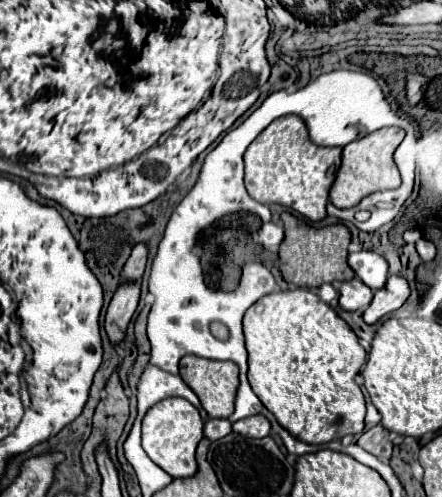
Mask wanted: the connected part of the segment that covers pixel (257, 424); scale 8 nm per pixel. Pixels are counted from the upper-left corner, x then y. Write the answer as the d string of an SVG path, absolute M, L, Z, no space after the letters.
M261 415L245 417L233 423L233 431L245 437L267 437L269 435L269 421Z

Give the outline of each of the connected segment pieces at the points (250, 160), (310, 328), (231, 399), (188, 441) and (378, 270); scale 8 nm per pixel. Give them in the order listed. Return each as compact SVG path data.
M285 115L265 127L245 151L247 193L265 205L279 203L311 221L321 221L327 211L329 189L341 165L341 147L319 147L309 141L307 127L297 115Z
M293 289L263 295L245 313L243 335L249 353L247 377L251 389L261 399L261 403L275 415L281 427L311 445L339 441L345 435L355 435L363 431L365 397L355 383L355 375L359 373L367 353L359 345L357 335L351 331L351 327L327 303L323 303L315 291Z
M187 355L179 361L179 375L195 391L209 417L229 417L235 411L239 369L231 361L209 361Z
M181 397L163 399L161 403L155 403L143 417L143 427L141 427L143 449L149 455L149 459L157 463L163 471L167 471L171 477L195 475L197 471L195 449L201 439L203 439L203 419L199 411Z
M357 251L349 253L347 257L349 267L355 271L355 275L371 289L377 291L387 281L387 261L375 253L375 251Z

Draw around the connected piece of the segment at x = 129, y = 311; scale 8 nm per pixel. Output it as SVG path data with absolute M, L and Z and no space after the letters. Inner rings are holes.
M127 283L117 289L113 295L105 317L103 317L103 329L113 345L119 345L125 337L125 329L137 309L139 303L139 283Z

